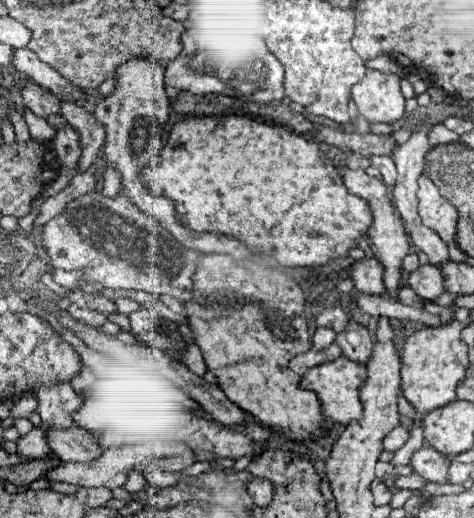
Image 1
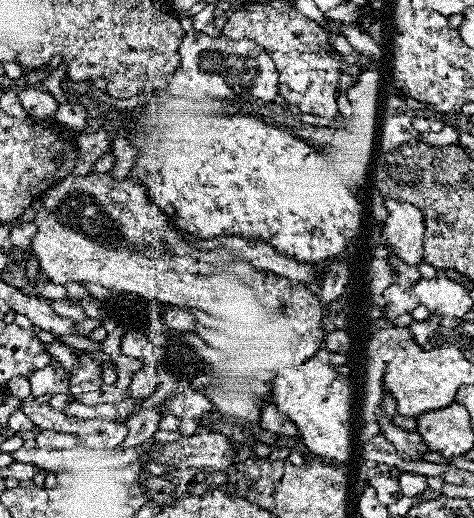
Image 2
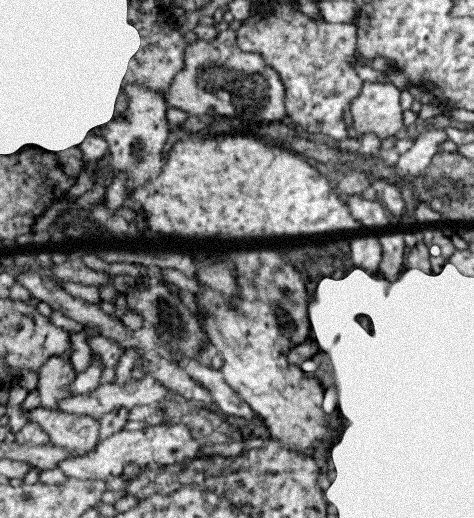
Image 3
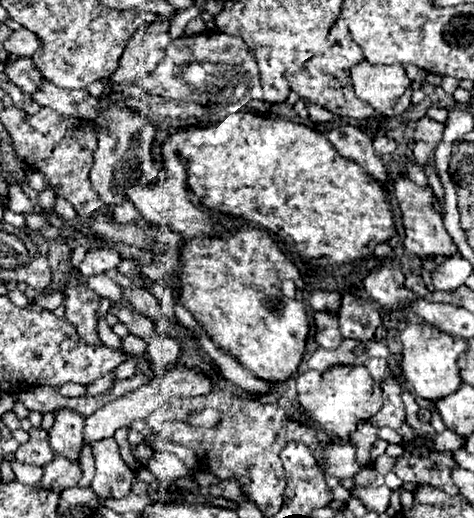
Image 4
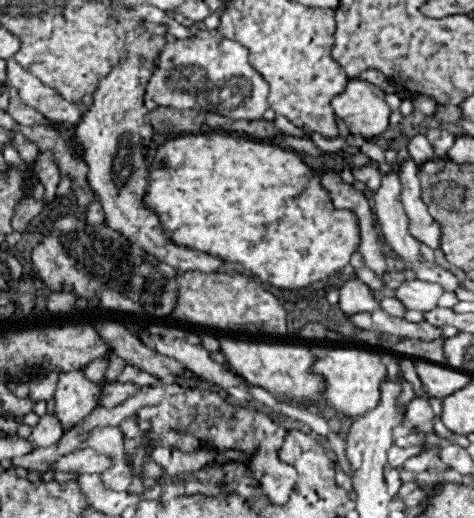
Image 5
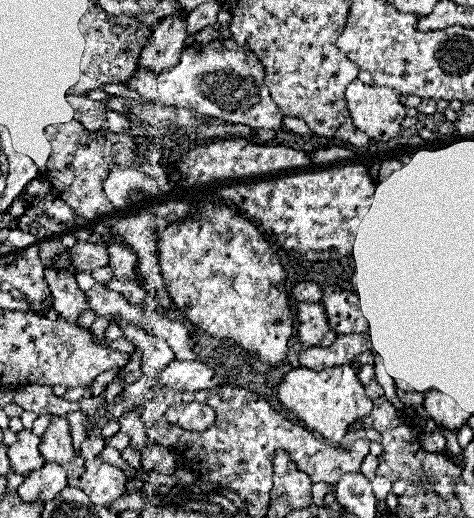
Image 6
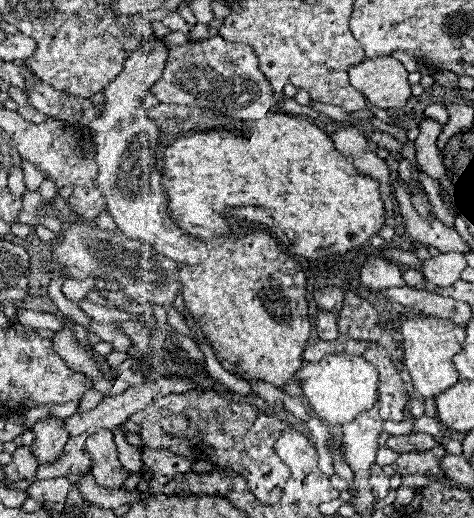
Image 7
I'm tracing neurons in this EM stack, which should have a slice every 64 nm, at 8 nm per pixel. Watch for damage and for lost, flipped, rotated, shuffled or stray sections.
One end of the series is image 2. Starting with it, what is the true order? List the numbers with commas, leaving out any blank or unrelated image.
2, 3, 1, 5, 7, 4, 6

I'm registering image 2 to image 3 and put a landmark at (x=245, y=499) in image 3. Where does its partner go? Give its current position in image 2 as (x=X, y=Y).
(x=277, y=506)

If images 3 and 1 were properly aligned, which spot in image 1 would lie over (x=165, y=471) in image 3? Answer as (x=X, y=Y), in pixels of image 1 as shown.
(x=165, y=481)

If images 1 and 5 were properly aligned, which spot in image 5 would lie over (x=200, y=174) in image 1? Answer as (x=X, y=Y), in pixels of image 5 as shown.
(x=184, y=193)

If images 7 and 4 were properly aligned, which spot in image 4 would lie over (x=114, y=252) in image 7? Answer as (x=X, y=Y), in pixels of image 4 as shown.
(x=131, y=230)

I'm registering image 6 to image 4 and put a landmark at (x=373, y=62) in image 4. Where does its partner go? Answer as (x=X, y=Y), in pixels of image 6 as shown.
(x=366, y=86)

